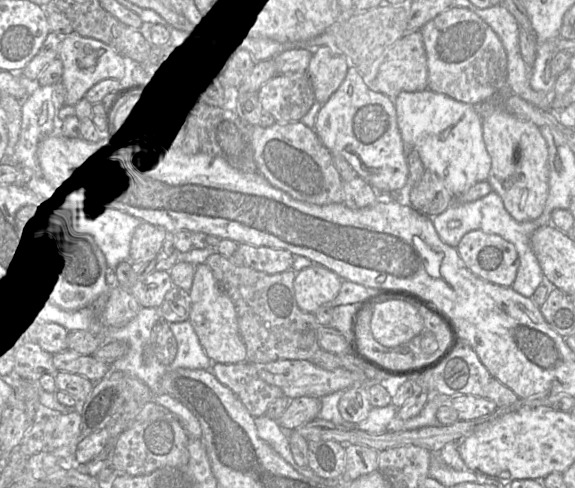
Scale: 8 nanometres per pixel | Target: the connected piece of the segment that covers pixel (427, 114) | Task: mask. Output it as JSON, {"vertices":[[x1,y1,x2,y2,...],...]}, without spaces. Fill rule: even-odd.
{"vertices":[[428,88,401,92,393,100,406,158,408,149,417,150,424,168,436,174,454,197,478,182,487,181,491,158,483,140,482,117,477,106]]}

